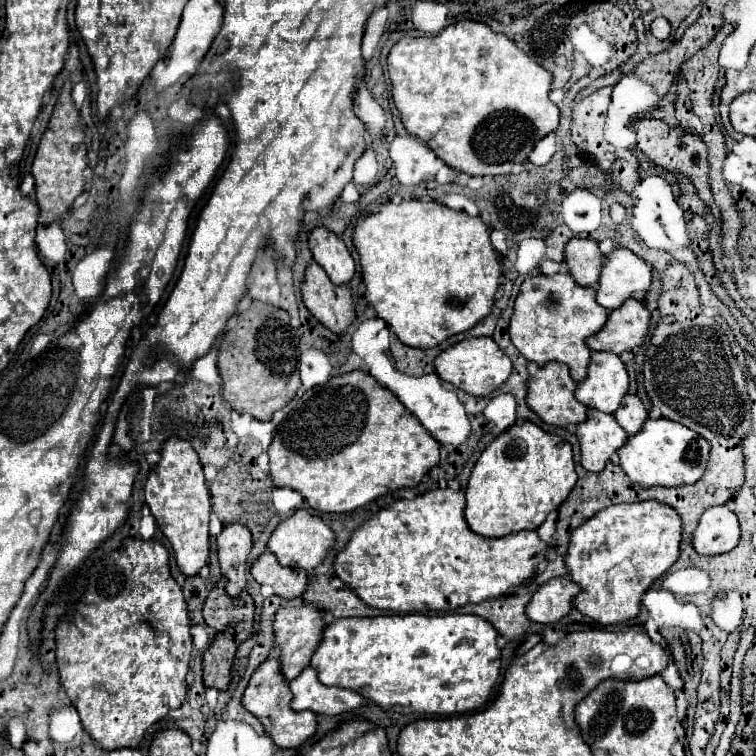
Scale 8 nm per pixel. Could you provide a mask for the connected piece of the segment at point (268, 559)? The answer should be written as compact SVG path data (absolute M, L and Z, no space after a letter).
M266 551L264 555L260 555L254 565L252 565L252 577L260 583L260 585L272 585L274 593L284 597L284 599L294 599L294 597L302 597L302 593L308 587L308 573L300 571L300 569L290 569L290 567L282 567L276 559L276 555L272 555L270 551Z

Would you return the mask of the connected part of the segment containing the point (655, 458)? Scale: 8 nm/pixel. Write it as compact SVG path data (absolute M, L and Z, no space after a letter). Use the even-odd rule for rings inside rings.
M648 419L638 435L632 435L628 443L618 451L620 467L630 477L632 483L640 487L682 487L696 483L704 471L710 457L710 443L696 431L684 427L682 423L670 419Z

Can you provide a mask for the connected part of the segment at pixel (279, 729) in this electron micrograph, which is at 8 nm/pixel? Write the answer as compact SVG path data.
M268 657L252 675L244 697L242 697L242 705L260 719L260 723L266 729L266 735L272 737L272 741L282 747L282 749L294 749L300 747L308 737L312 737L316 733L316 713L314 711L292 711L290 707L292 701L292 691L290 691L290 683L280 675L280 661Z

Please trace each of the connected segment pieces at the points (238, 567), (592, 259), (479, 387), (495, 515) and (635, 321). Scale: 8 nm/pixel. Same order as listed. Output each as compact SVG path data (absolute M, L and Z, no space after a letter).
M240 523L224 525L216 543L222 575L228 579L226 593L234 597L246 587L246 559L254 545L250 529Z
M574 237L566 247L566 263L576 283L596 285L596 279L600 279L600 265L604 265L604 253L598 249L596 239Z
M472 337L464 339L436 357L434 361L436 373L440 379L456 385L458 389L476 395L476 397L486 397L492 391L496 391L512 373L512 361L510 357L496 345L492 337Z
M518 421L508 431L496 435L480 453L466 487L466 523L482 537L504 537L524 529L538 529L546 521L546 515L568 497L576 479L572 445L554 433L546 433L532 421Z
M628 299L620 309L612 311L602 331L592 335L586 343L592 351L610 351L622 355L646 341L650 329L650 311L642 301Z

